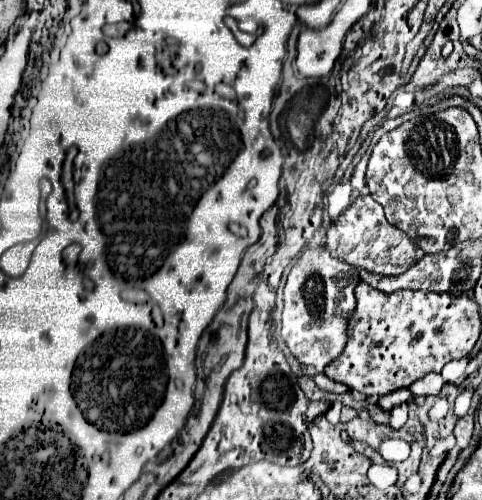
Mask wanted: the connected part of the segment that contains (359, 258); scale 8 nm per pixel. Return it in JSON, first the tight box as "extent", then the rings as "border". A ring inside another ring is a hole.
{"extent":[326,196,424,276],"border":[[[358,196],[326,232],[328,242],[326,248],[332,256],[356,266],[358,270],[370,270],[374,274],[382,276],[396,276],[406,272],[410,266],[416,264],[416,260],[424,258],[424,250],[420,250],[402,230],[388,224],[382,206],[370,196]]]}

